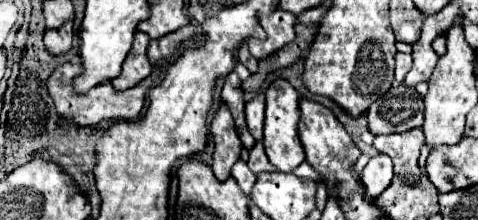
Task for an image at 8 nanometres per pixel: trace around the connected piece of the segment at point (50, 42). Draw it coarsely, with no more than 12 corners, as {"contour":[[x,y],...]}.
{"contour":[[72,22],[46,30],[46,50],[52,56],[70,52]]}

